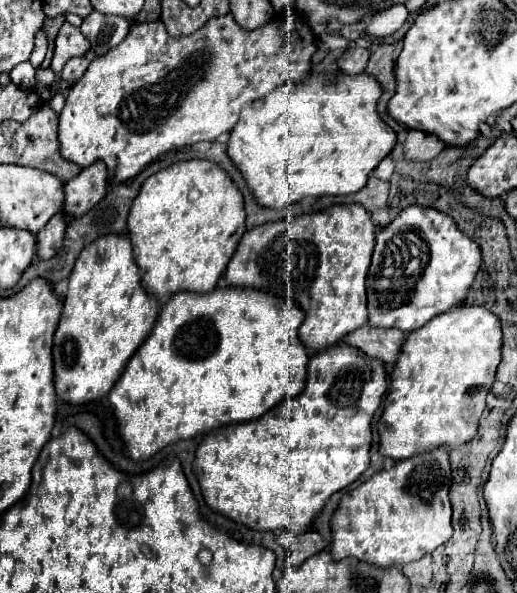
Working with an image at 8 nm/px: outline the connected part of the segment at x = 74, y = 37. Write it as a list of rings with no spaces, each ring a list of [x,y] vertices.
[[[65,23],[57,35],[57,41],[55,41],[55,55],[53,55],[53,61],[51,61],[51,69],[55,73],[55,83],[51,85],[51,95],[45,103],[51,103],[53,95],[59,93],[59,83],[61,83],[61,71],[63,65],[71,59],[71,57],[81,57],[89,51],[89,41],[81,35],[81,31],[69,23]]]

